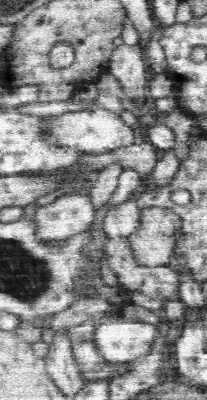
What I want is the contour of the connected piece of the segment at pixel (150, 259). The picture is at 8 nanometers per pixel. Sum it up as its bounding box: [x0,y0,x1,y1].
[128,207,182,267]

